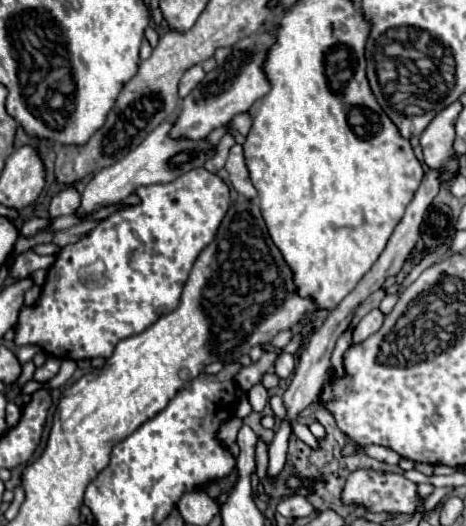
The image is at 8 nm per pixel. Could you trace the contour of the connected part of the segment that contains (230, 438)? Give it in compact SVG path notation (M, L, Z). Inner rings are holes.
M239 417L231 419L229 423L225 423L225 425L221 427L221 431L219 431L219 439L221 439L221 443L225 443L225 445L231 445L231 443L235 441L235 437L237 437L239 425L243 425L243 421L241 421Z

